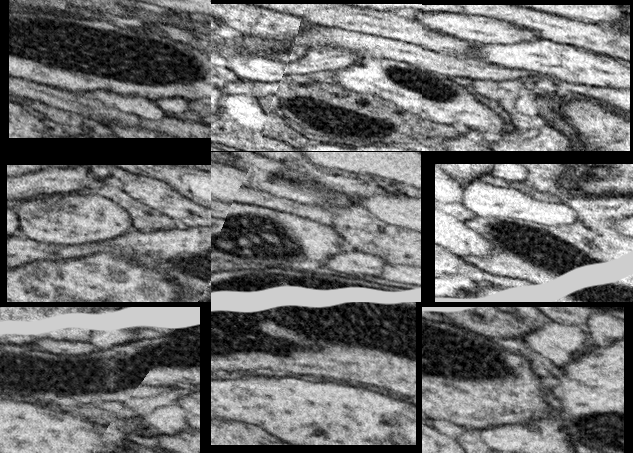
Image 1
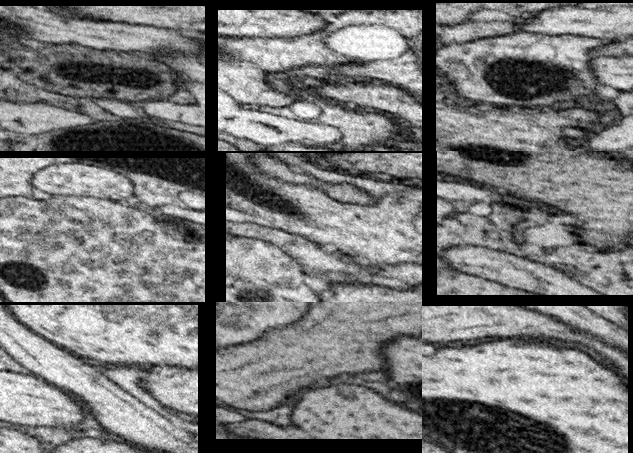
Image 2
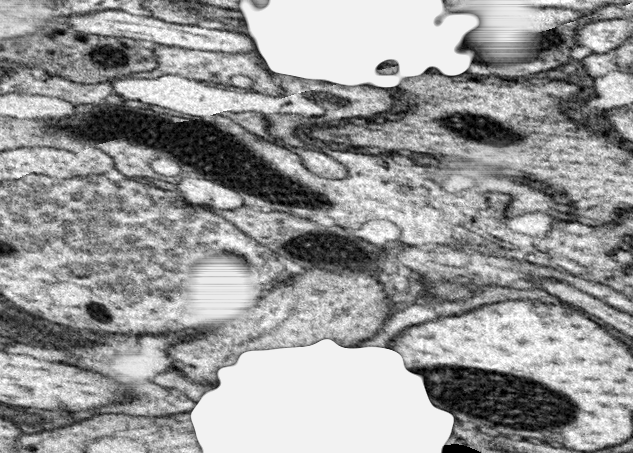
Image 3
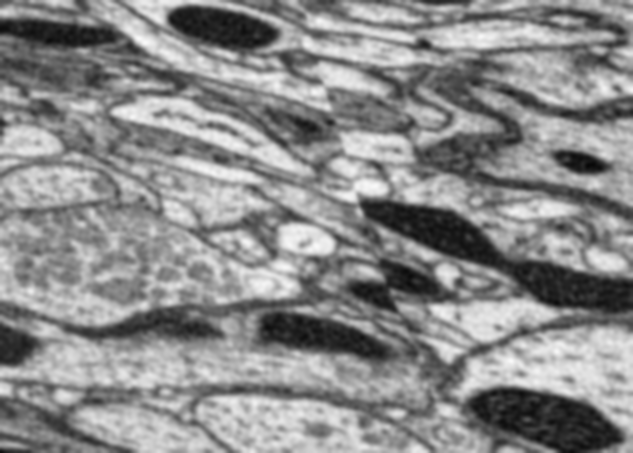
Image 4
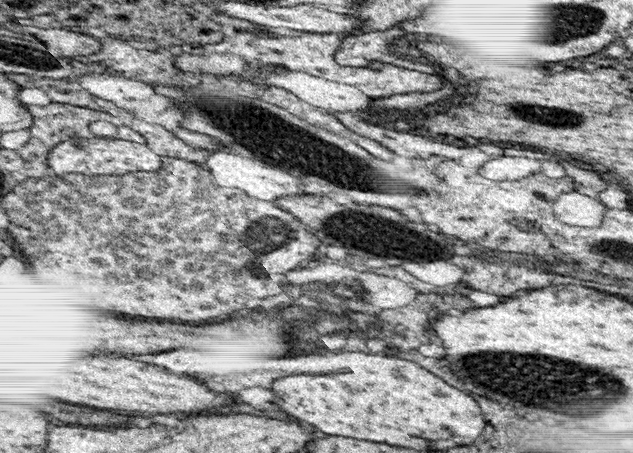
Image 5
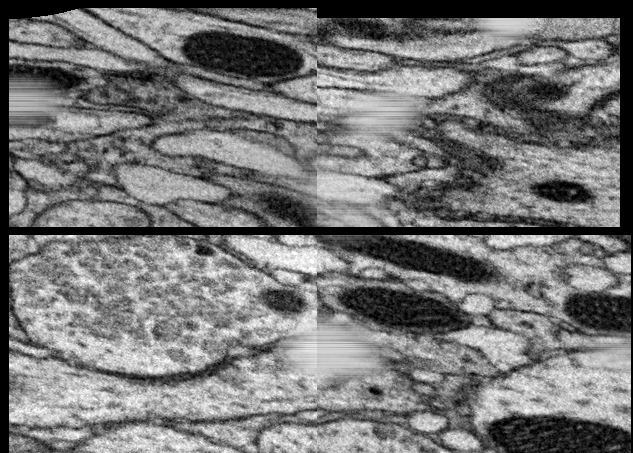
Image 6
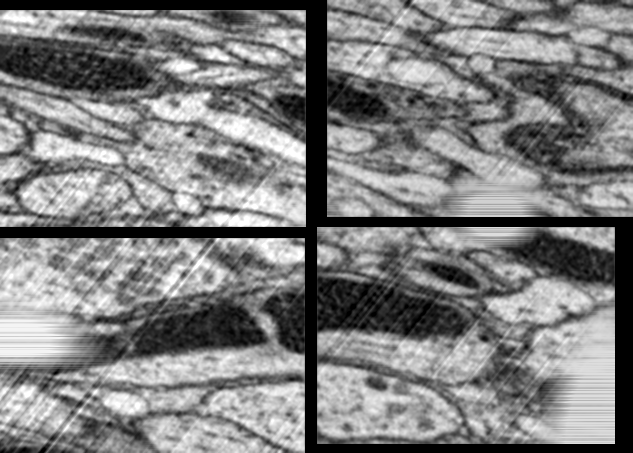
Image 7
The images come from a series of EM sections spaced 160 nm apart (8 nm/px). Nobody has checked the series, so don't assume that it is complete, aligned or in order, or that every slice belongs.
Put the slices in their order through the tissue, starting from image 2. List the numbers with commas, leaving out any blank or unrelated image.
2, 3, 5, 6, 4, 7, 1

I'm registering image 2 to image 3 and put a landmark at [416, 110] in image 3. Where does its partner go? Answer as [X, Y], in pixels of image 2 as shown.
[457, 141]

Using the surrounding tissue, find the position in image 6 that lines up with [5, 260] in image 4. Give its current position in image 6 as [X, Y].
[43, 305]

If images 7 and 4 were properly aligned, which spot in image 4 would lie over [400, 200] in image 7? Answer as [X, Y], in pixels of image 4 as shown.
[356, 234]

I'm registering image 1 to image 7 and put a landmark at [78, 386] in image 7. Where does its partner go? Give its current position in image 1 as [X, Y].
[63, 411]

